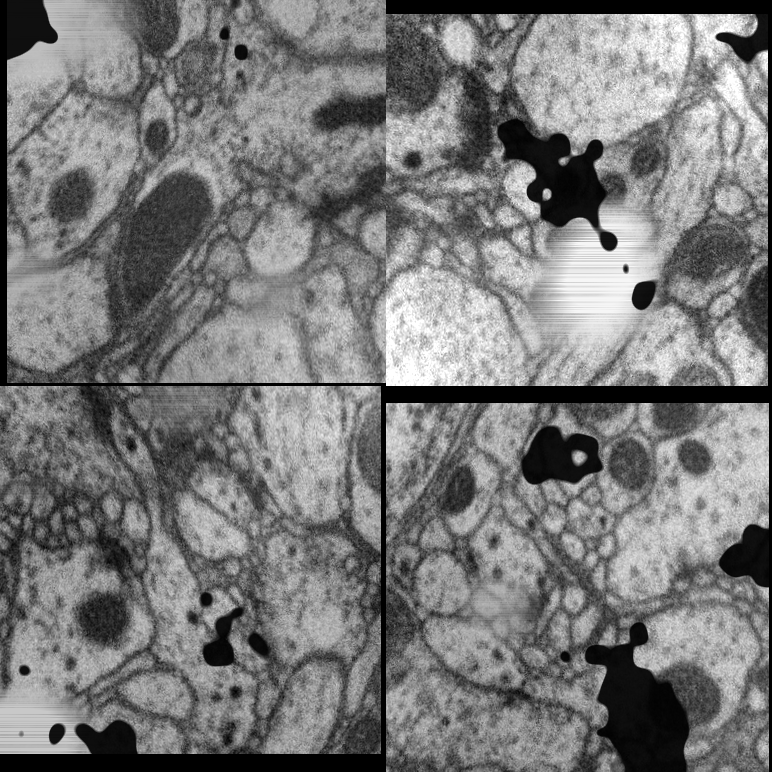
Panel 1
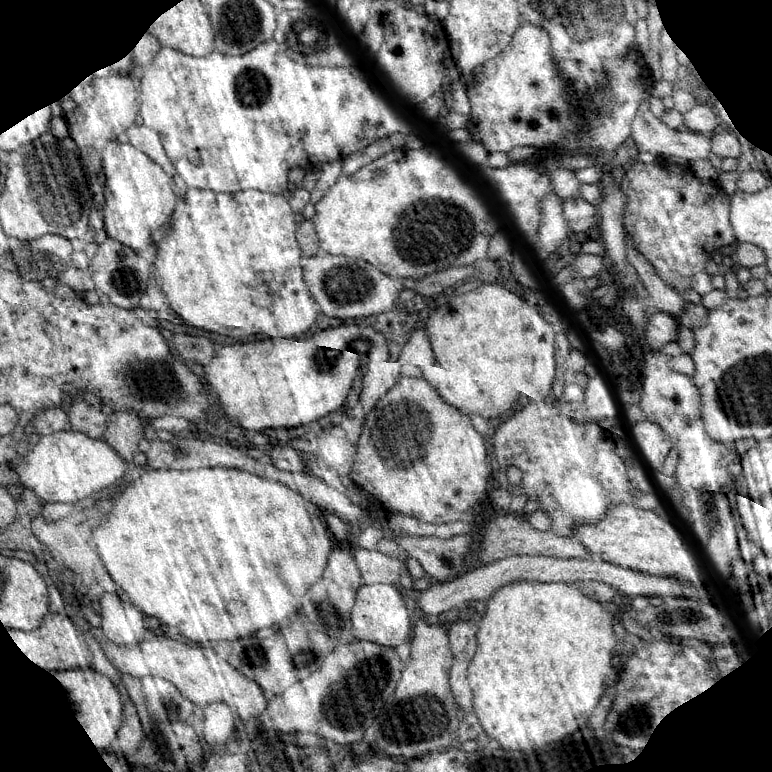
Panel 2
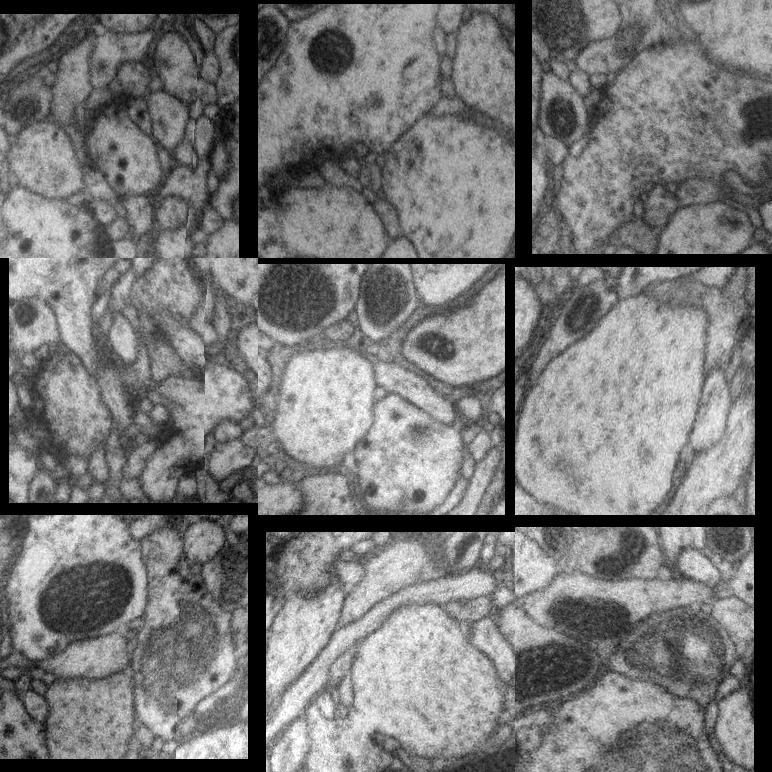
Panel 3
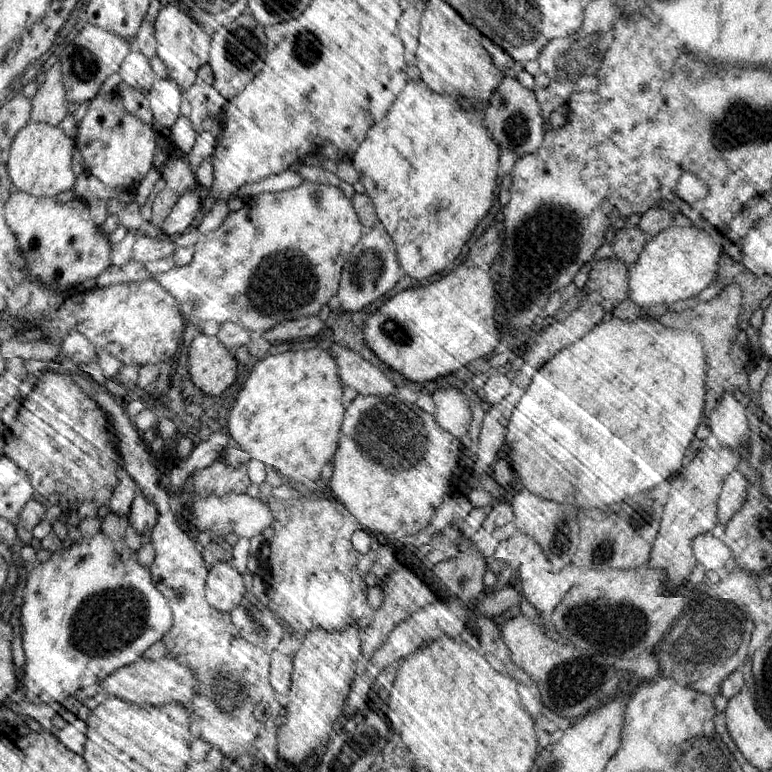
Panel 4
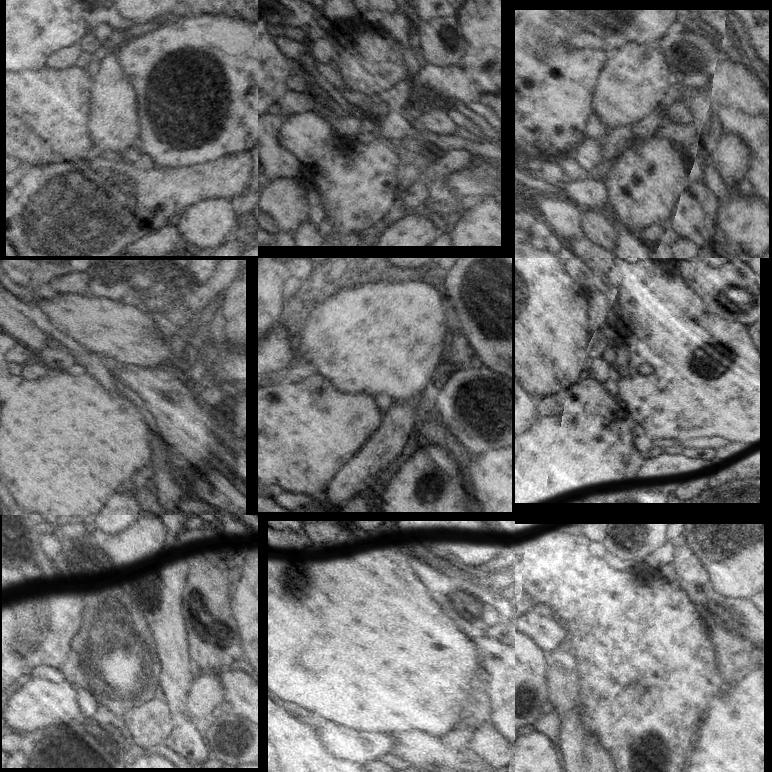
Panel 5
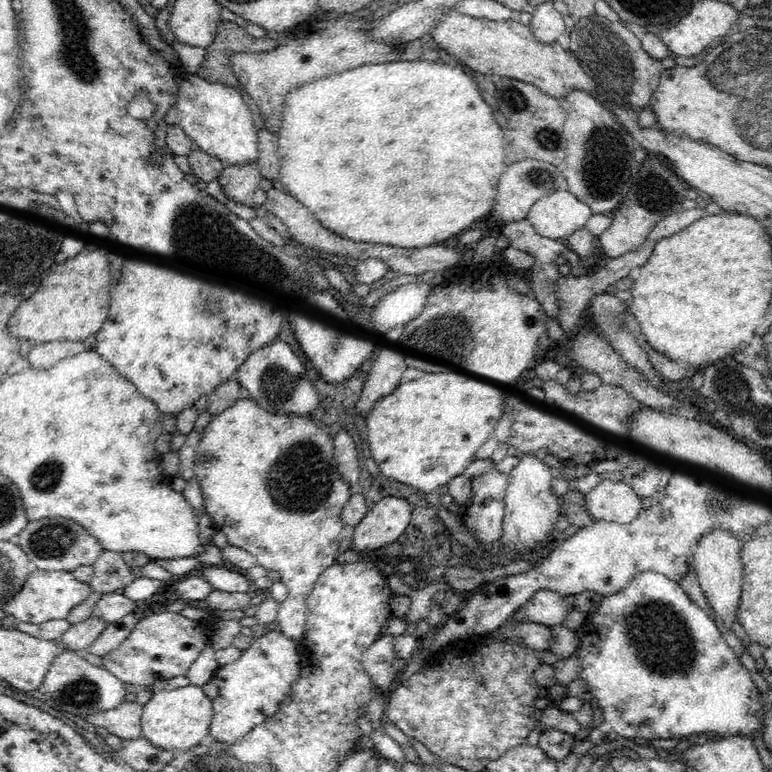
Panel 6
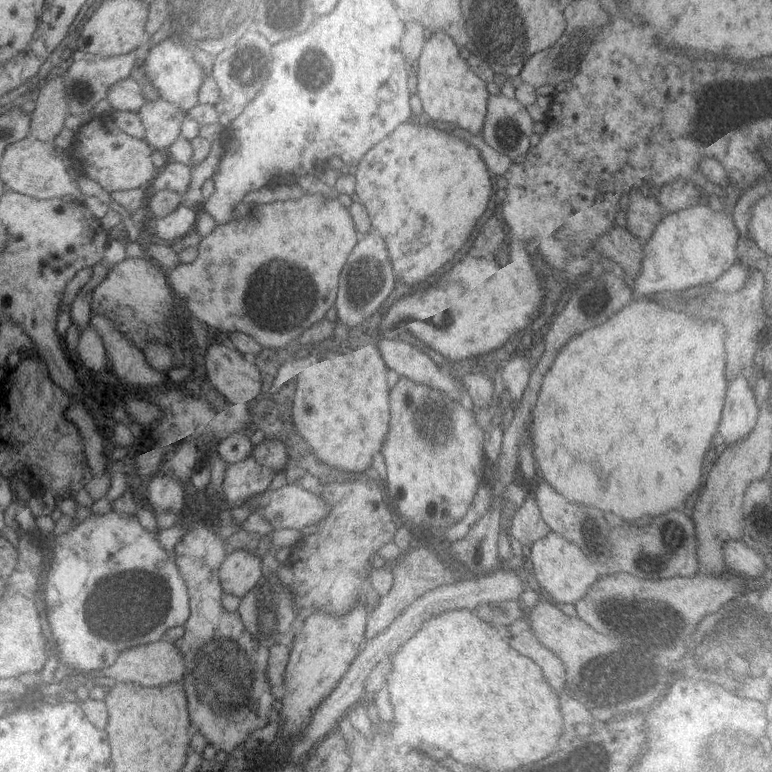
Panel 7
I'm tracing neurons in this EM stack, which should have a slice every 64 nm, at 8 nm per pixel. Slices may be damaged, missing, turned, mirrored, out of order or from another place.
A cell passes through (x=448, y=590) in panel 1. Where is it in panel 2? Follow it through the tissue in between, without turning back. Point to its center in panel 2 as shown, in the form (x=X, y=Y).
(x=482, y=21)

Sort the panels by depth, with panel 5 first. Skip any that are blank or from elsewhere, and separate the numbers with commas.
5, 3, 7, 2, 4, 6, 1

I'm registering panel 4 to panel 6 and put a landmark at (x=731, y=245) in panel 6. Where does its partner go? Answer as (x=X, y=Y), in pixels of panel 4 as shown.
(x=502, y=753)

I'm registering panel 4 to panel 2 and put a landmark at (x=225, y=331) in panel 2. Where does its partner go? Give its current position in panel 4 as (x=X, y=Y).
(x=457, y=252)

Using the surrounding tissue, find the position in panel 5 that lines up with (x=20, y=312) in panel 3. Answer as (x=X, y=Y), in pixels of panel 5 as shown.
(x=448, y=30)

